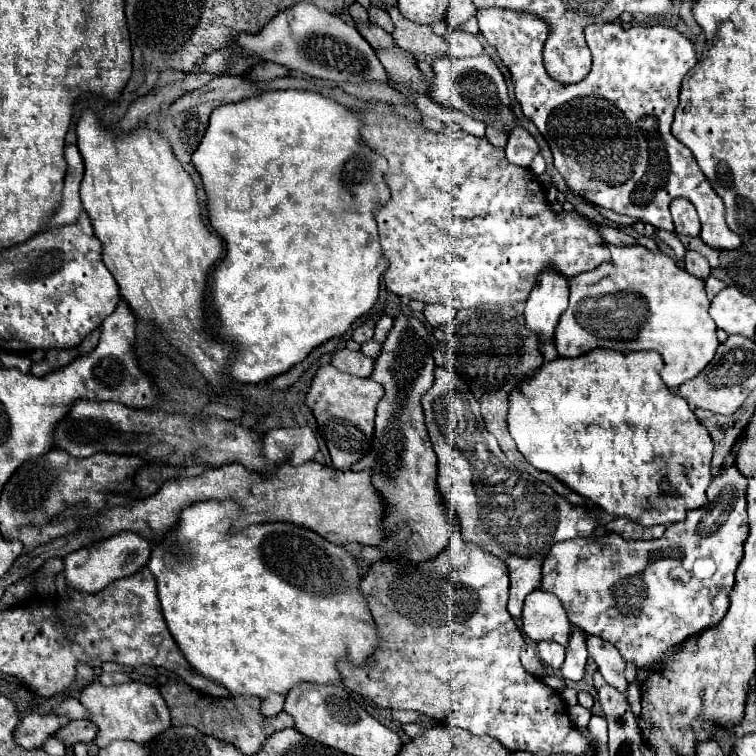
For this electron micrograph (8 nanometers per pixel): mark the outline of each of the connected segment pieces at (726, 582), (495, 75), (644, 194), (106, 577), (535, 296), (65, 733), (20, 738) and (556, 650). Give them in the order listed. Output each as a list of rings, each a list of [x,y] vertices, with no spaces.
[[[730,465],[712,479],[710,503],[690,511],[686,521],[668,527],[664,537],[656,541],[624,541],[620,535],[610,533],[602,539],[572,539],[556,543],[544,559],[540,591],[554,593],[562,601],[572,625],[610,641],[616,645],[626,663],[632,661],[636,665],[636,681],[628,685],[628,699],[638,711],[640,673],[652,661],[662,659],[670,647],[720,623],[726,615],[728,593],[734,585],[734,573],[742,559],[742,545],[746,537],[746,477]]]
[[[486,53],[480,57],[472,57],[472,59],[456,57],[456,73],[454,73],[452,55],[444,55],[444,57],[436,59],[432,69],[434,69],[434,81],[432,81],[430,97],[436,103],[462,111],[470,117],[476,117],[476,119],[484,121],[486,125],[506,127],[508,131],[514,127],[514,115],[510,111],[510,99],[508,99],[504,77],[502,77],[498,65]]]
[[[482,9],[478,11],[478,25],[488,45],[496,49],[500,61],[508,67],[512,75],[514,95],[522,107],[522,113],[538,127],[538,131],[548,141],[554,155],[554,165],[560,167],[558,171],[562,175],[564,169],[570,169],[566,173],[566,183],[572,191],[578,191],[594,205],[636,217],[644,223],[654,225],[656,229],[666,231],[672,231],[674,225],[669,209],[670,201],[676,197],[684,197],[696,207],[700,215],[700,237],[706,245],[716,251],[738,249],[742,245],[740,237],[728,229],[724,221],[724,203],[696,165],[692,151],[676,141],[676,137],[672,137],[670,133],[670,125],[674,121],[674,111],[678,105],[680,83],[698,61],[694,43],[686,35],[670,27],[622,29],[618,23],[590,25],[584,29],[584,35],[594,57],[592,69],[580,83],[564,85],[560,81],[554,81],[546,73],[542,63],[542,47],[549,33],[544,21],[538,21],[530,13],[518,13],[510,9]]]
[[[118,533],[96,545],[82,547],[64,557],[64,581],[68,587],[80,593],[98,593],[106,585],[126,575],[134,575],[150,559],[150,541],[136,533]]]
[[[544,273],[538,281],[538,287],[532,289],[524,309],[526,325],[536,333],[538,341],[554,343],[554,329],[566,307],[568,281],[558,273]]]
[[[80,719],[80,721],[70,721],[66,727],[62,727],[56,733],[58,739],[62,739],[66,745],[74,745],[74,743],[92,743],[96,739],[96,725],[92,725],[92,721],[88,719]]]
[[[26,715],[16,731],[16,743],[26,750],[42,745],[50,735],[58,731],[58,725],[66,725],[68,717],[58,715]]]
[[[540,641],[538,653],[546,667],[550,667],[552,671],[560,671],[560,665],[564,663],[564,647],[562,645],[556,645],[554,641]]]

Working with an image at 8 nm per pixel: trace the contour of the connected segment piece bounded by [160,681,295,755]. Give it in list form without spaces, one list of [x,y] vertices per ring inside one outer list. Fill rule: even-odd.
[[[170,681],[168,685],[160,687],[160,695],[164,697],[168,709],[170,709],[170,717],[172,717],[172,725],[192,725],[198,727],[202,733],[212,735],[224,743],[234,745],[242,755],[254,755],[260,751],[262,743],[276,731],[282,731],[288,727],[294,727],[294,720],[291,715],[280,713],[278,719],[276,717],[262,717],[260,715],[260,699],[258,697],[222,697],[222,699],[214,699],[208,697],[200,691],[192,691],[192,687],[188,687],[186,683],[176,683]]]

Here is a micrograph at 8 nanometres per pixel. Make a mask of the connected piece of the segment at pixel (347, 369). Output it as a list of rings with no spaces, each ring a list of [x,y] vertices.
[[[342,349],[334,355],[332,365],[340,369],[342,373],[350,373],[354,377],[370,377],[374,369],[374,359],[366,357],[362,351],[350,351]]]

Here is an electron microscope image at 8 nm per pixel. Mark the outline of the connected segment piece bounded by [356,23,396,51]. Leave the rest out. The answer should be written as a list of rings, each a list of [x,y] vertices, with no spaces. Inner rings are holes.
[[[356,23],[356,29],[360,31],[360,35],[372,45],[374,51],[380,51],[380,49],[394,49],[396,43],[394,39],[380,27],[372,25],[372,23]]]

